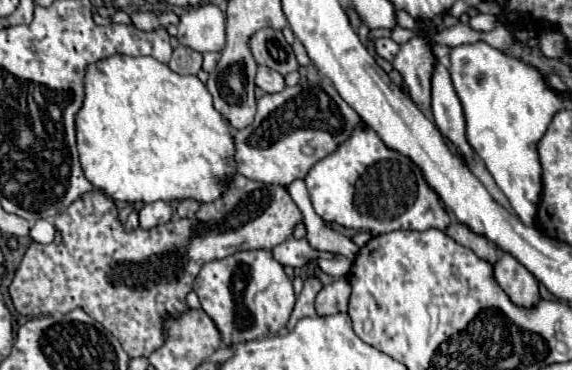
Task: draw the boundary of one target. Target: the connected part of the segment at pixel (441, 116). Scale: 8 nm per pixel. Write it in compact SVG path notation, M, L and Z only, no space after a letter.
M436 63L432 73L432 113L442 135L456 145L462 157L472 159L472 147L468 145L464 135L462 105L452 87L450 73L442 63Z

